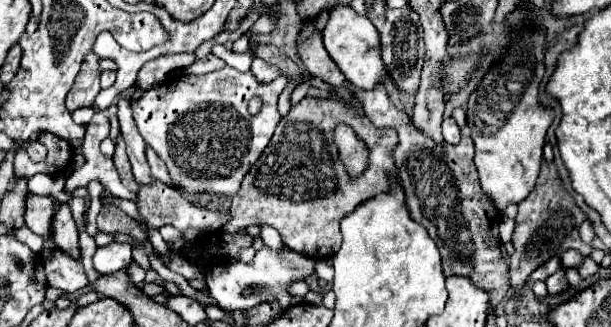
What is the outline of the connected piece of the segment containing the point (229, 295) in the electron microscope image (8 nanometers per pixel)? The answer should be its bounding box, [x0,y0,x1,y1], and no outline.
[205,245,315,311]

